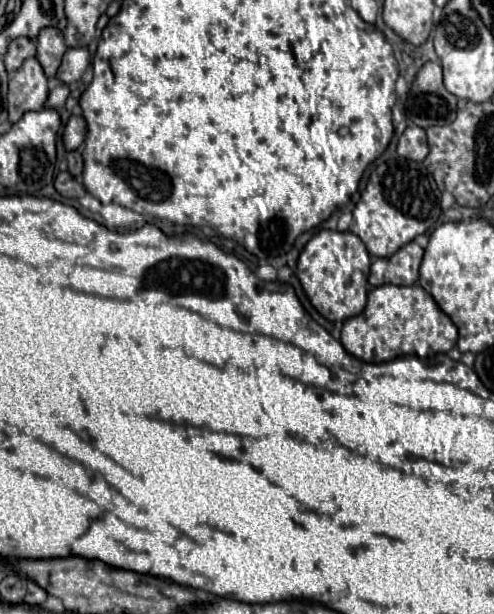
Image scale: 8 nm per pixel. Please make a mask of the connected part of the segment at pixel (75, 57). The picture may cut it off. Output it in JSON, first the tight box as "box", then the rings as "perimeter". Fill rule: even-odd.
{"box":[57,46,91,84],"perimeter":[[[83,46],[83,48],[69,48],[63,56],[63,64],[57,72],[57,78],[65,84],[71,84],[75,80],[79,80],[83,76],[83,72],[87,70],[91,62],[91,54],[89,54],[89,48]]]}

